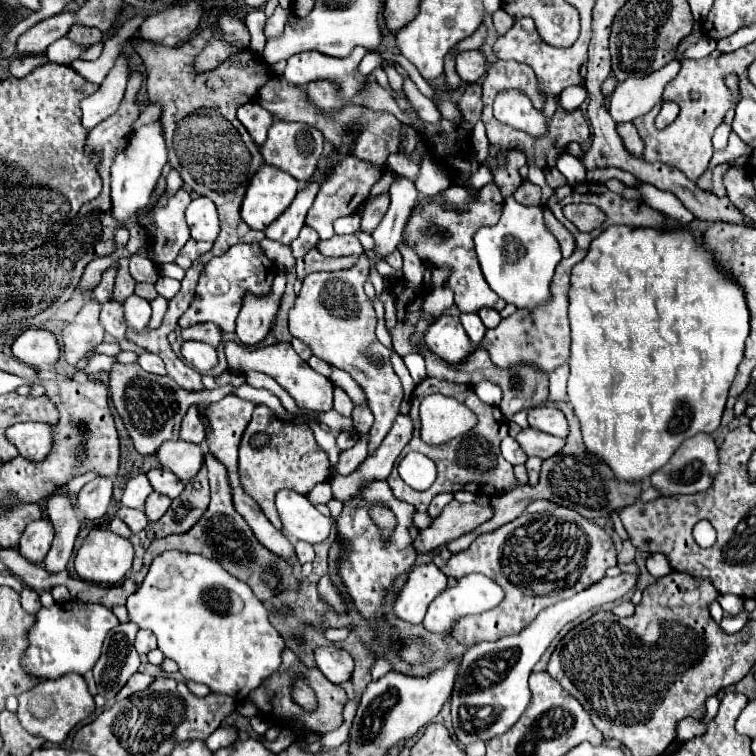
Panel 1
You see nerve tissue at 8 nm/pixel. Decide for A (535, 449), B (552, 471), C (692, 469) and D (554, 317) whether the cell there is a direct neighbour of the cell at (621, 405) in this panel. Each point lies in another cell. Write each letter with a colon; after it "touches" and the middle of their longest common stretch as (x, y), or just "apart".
A: apart
B: touches (600, 457)
C: touches (677, 450)
D: touches (570, 277)

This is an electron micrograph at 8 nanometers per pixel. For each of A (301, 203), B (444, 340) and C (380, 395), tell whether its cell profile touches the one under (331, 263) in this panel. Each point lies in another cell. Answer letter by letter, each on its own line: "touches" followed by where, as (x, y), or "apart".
A: apart
B: apart
C: touches (333, 270)

